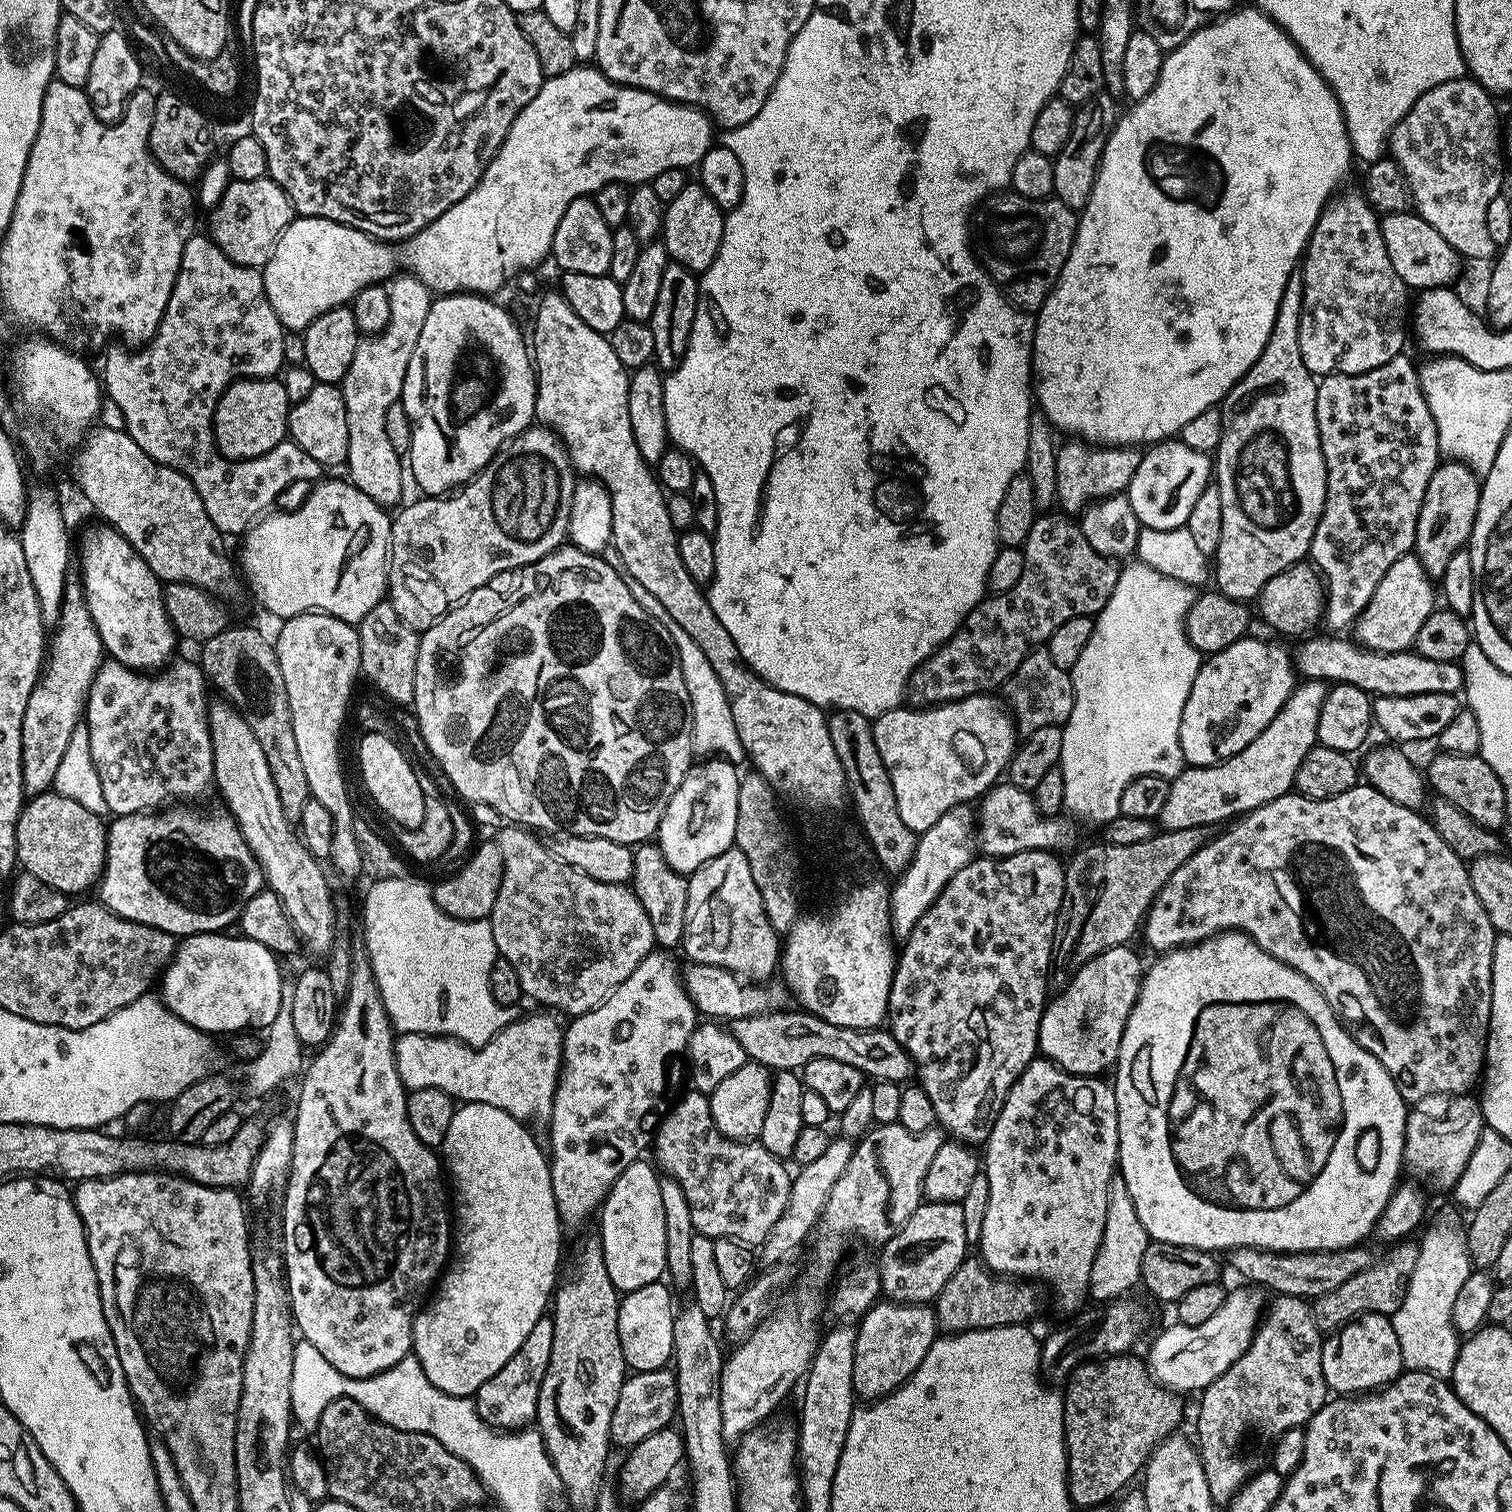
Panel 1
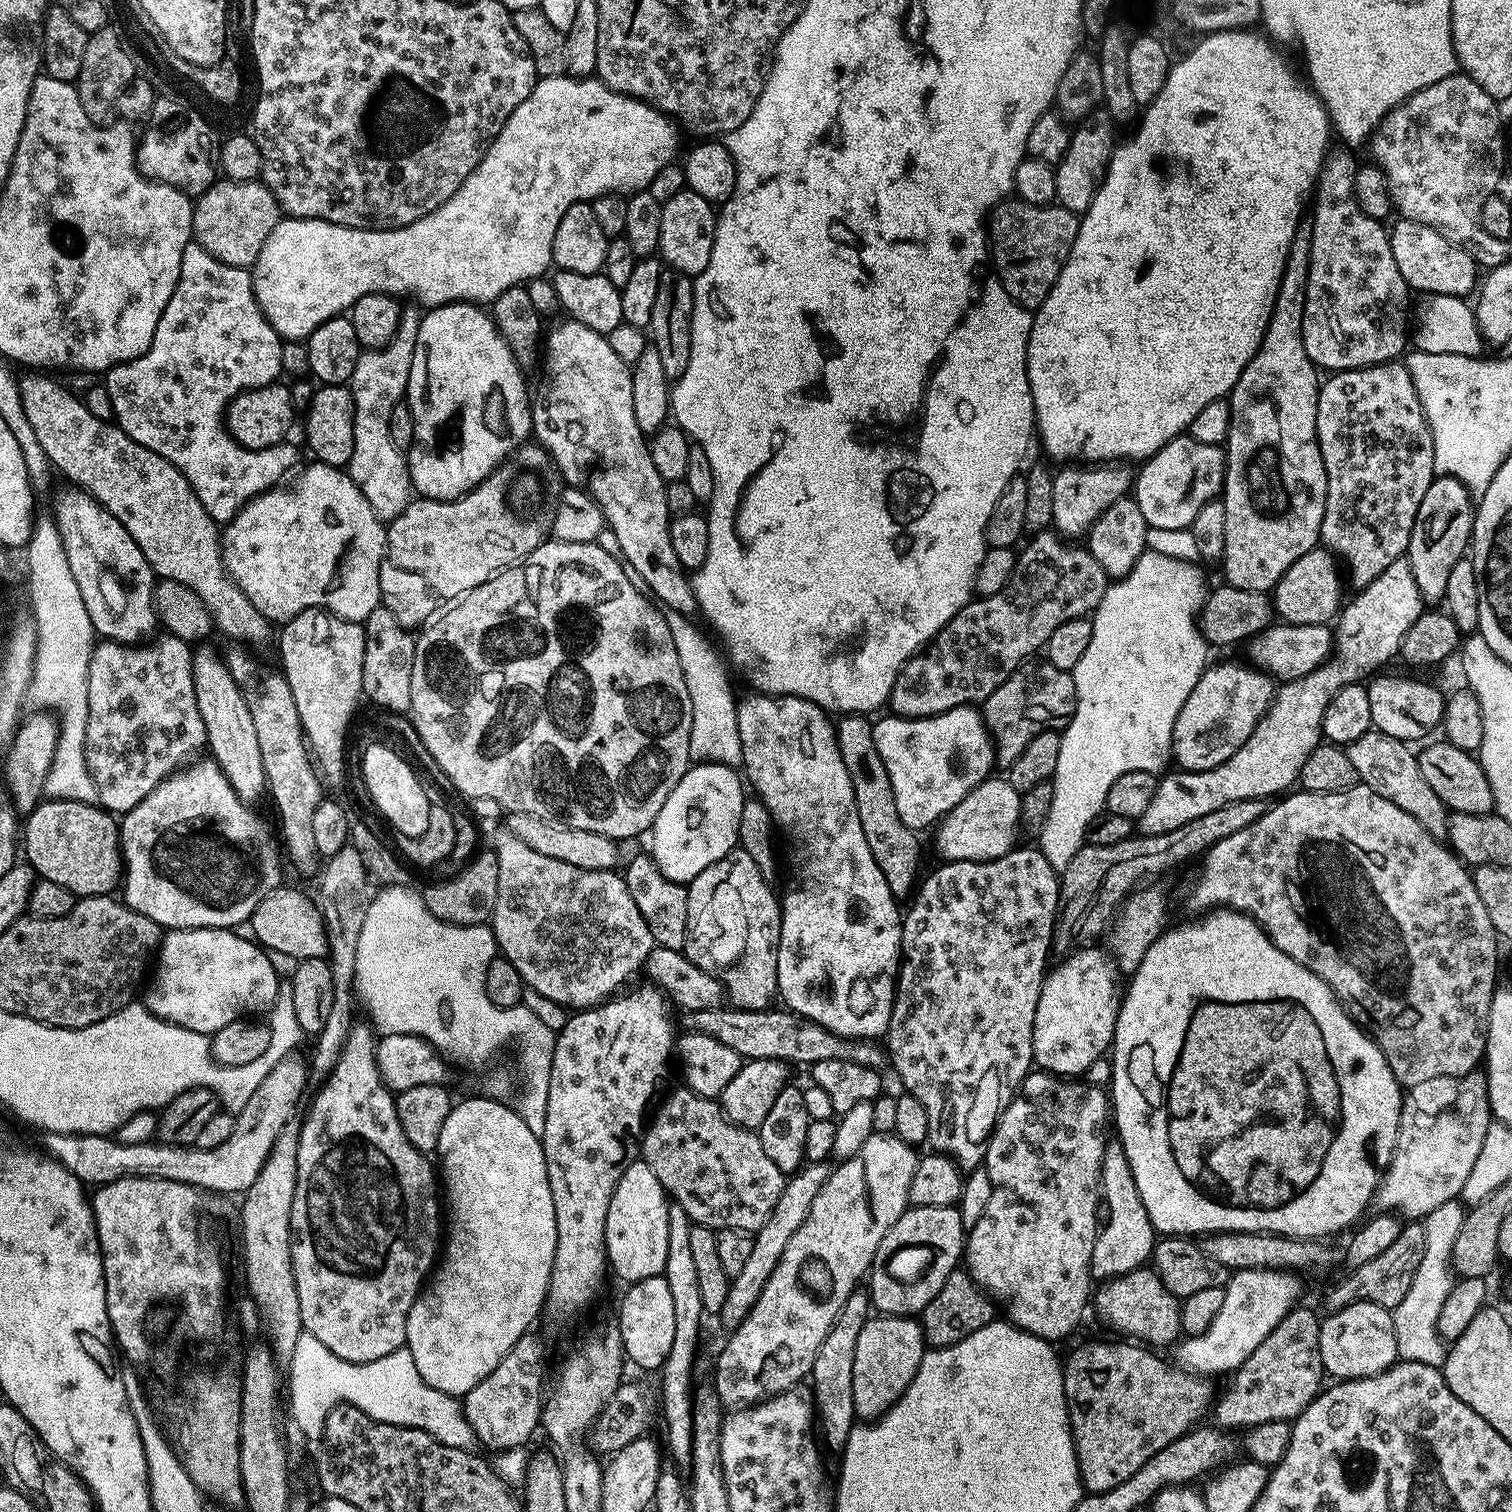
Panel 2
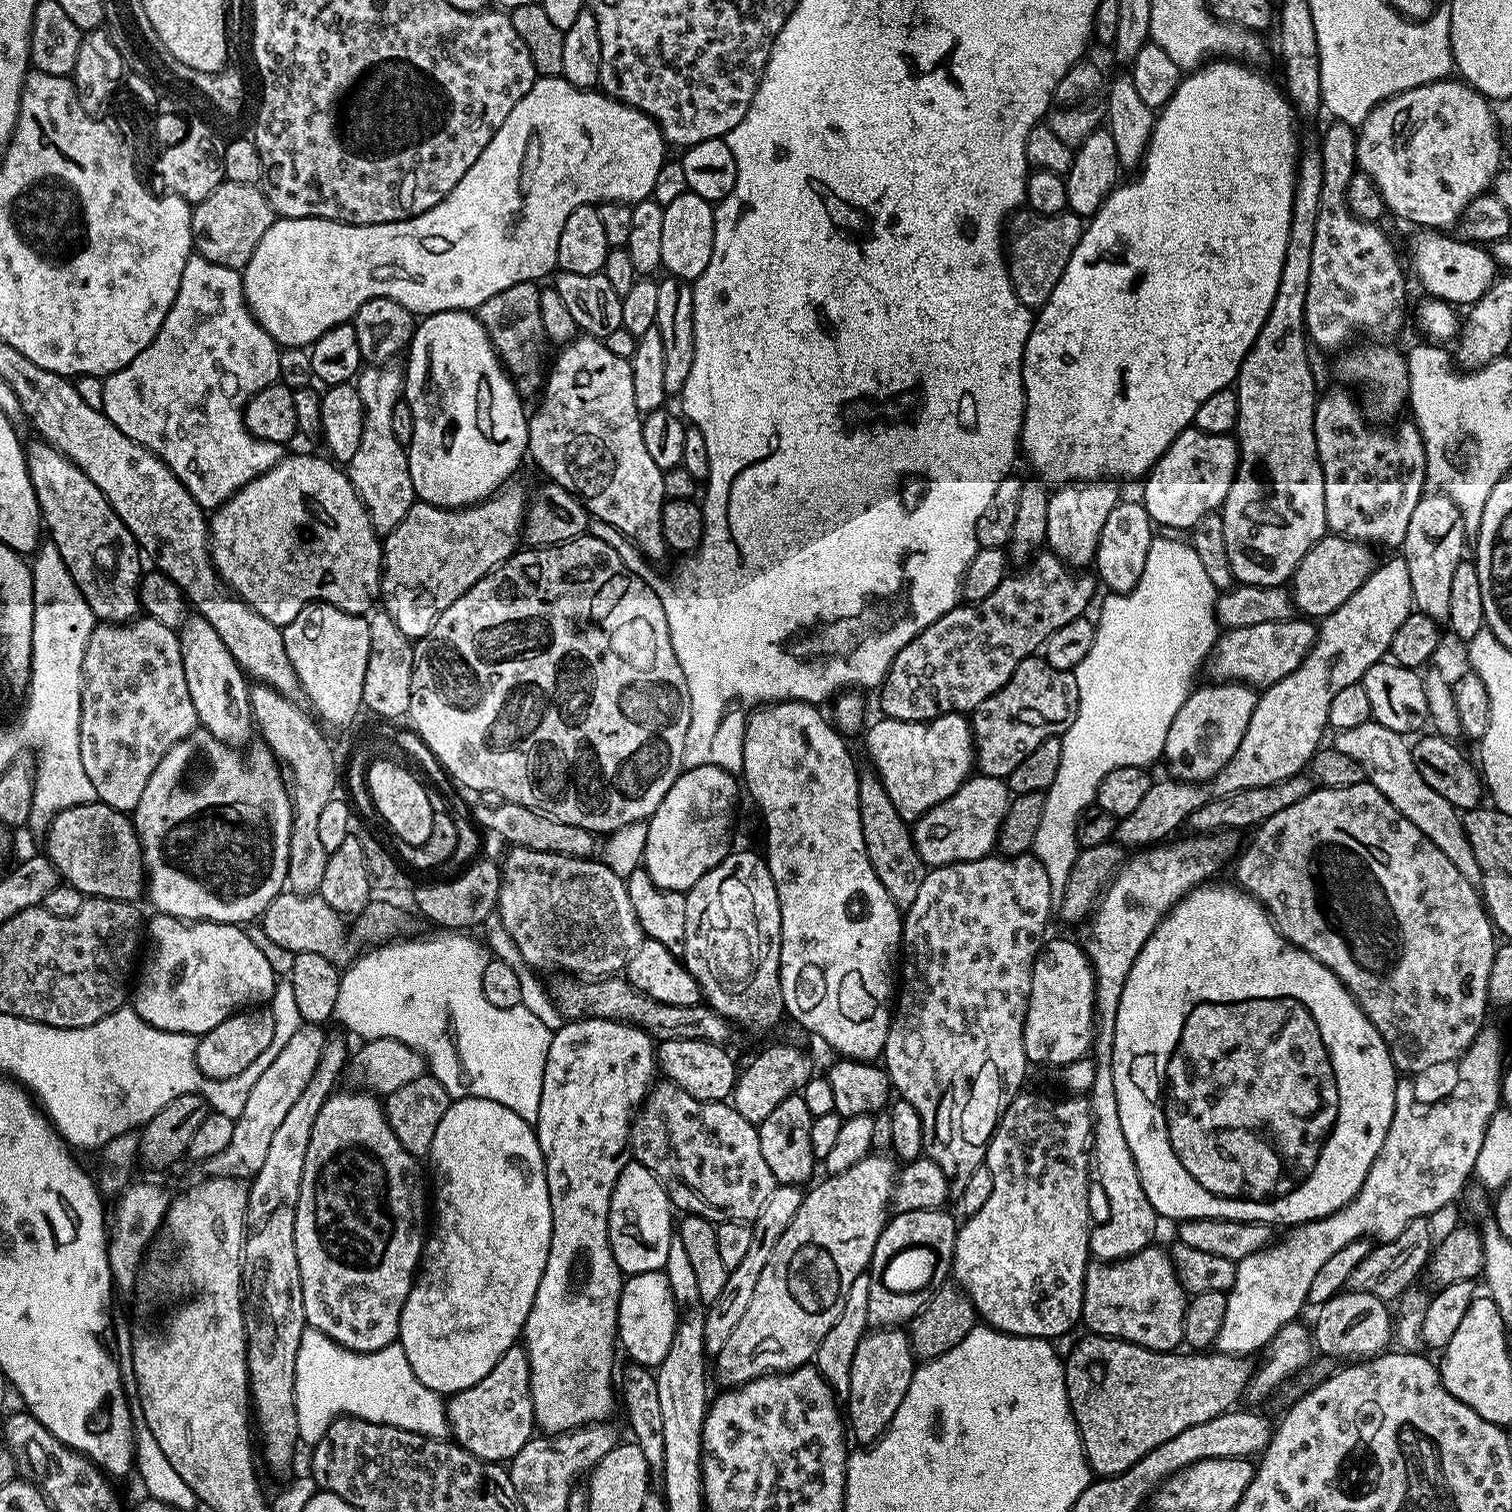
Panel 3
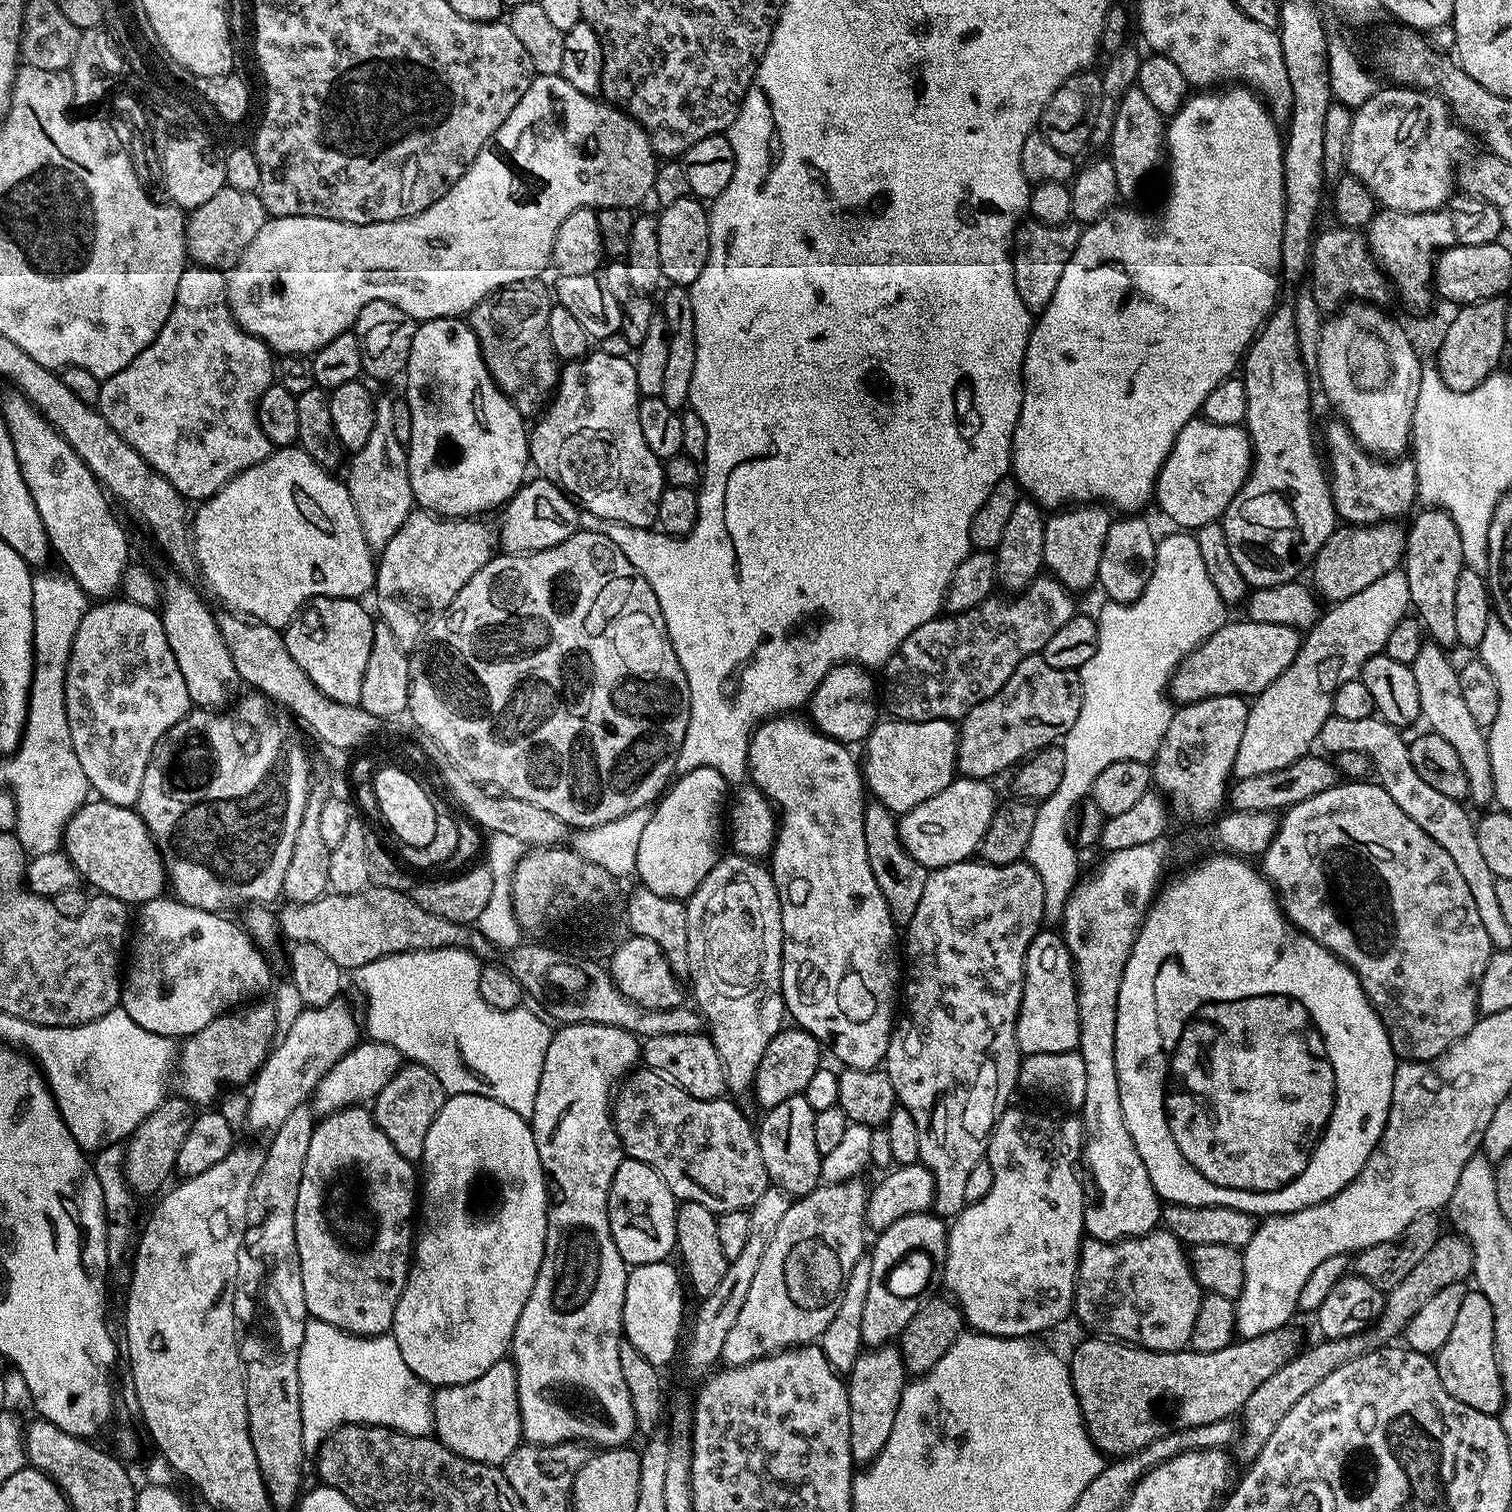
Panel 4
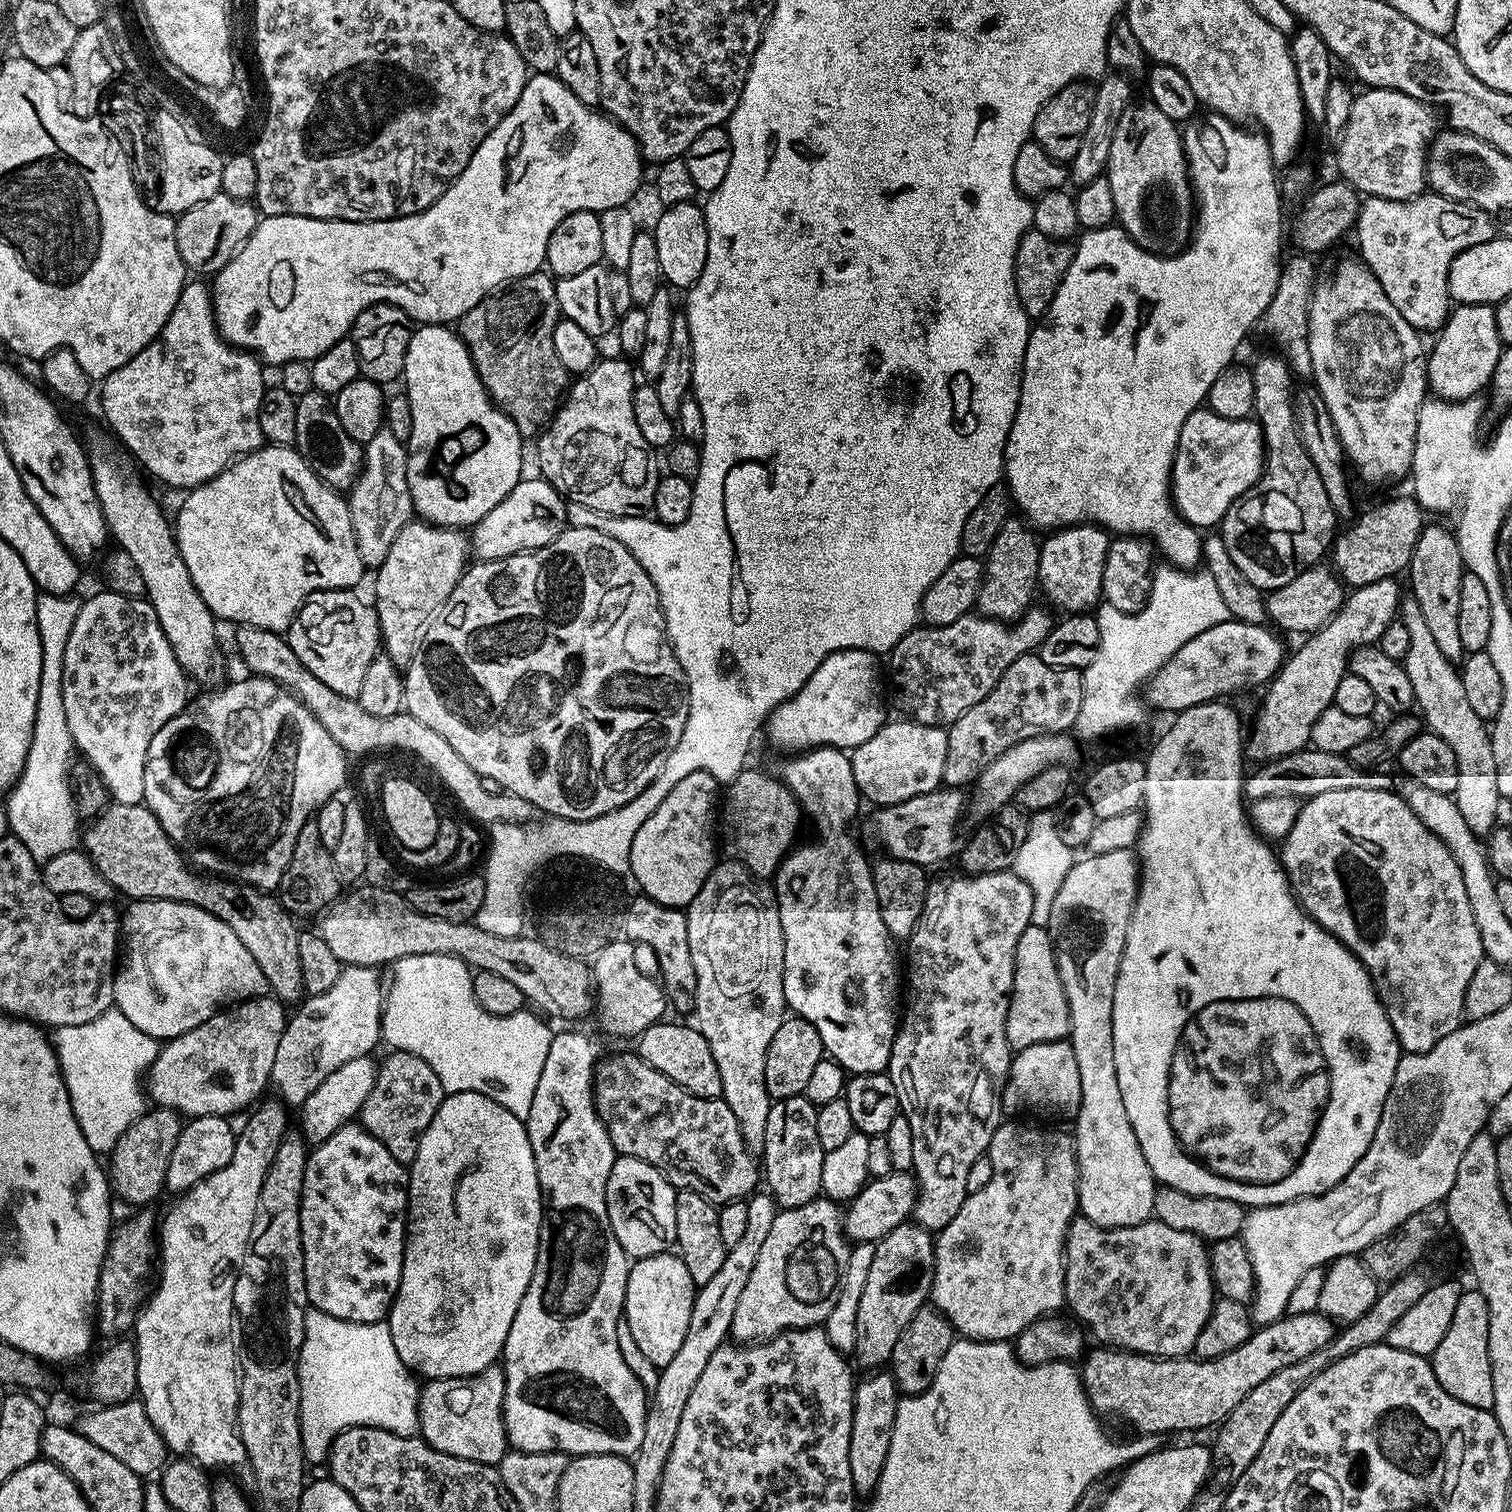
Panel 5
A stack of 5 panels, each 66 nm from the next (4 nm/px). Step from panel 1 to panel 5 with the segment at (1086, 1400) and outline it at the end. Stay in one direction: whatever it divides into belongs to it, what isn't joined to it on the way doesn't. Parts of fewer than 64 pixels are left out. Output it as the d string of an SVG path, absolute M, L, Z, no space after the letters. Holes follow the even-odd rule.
M1317 1310L1310 1314L1285 1314L1273 1324L1257 1327L1238 1350L1230 1350L1230 1354L1213 1360L1140 1356L1119 1348L1096 1346L1083 1357L1080 1379L1096 1413L1104 1418L1117 1416L1137 1428L1137 1433L1175 1434L1192 1432L1195 1428L1211 1429L1223 1424L1230 1410L1234 1410L1258 1382L1266 1382L1270 1374L1278 1374L1278 1370L1286 1370L1286 1366L1294 1366L1294 1362L1302 1362L1308 1355L1322 1350L1337 1331L1333 1320Z

